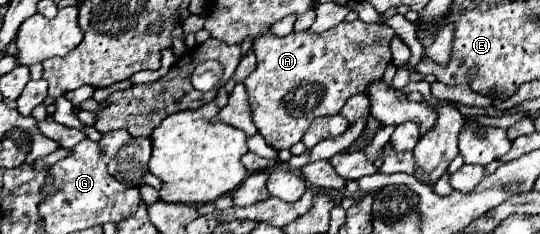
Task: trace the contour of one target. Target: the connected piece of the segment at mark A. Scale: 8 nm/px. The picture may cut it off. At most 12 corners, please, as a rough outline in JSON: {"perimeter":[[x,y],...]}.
{"perimeter":[[362,20],[254,40],[266,144],[298,144],[384,76],[394,30]]}

